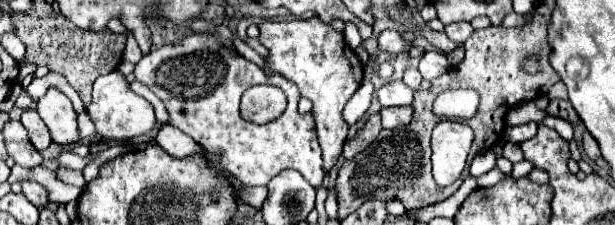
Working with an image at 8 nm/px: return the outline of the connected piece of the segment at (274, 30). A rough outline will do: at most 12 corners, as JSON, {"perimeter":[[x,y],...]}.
{"perimeter":[[320,20],[262,22],[268,72],[310,98],[330,172],[364,66]]}

